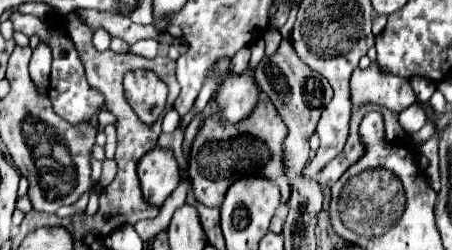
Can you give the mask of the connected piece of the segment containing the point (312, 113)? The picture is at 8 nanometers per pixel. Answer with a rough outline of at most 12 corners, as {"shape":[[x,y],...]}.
{"shape":[[289,39],[253,73],[289,135],[287,169],[303,169],[333,89]]}

